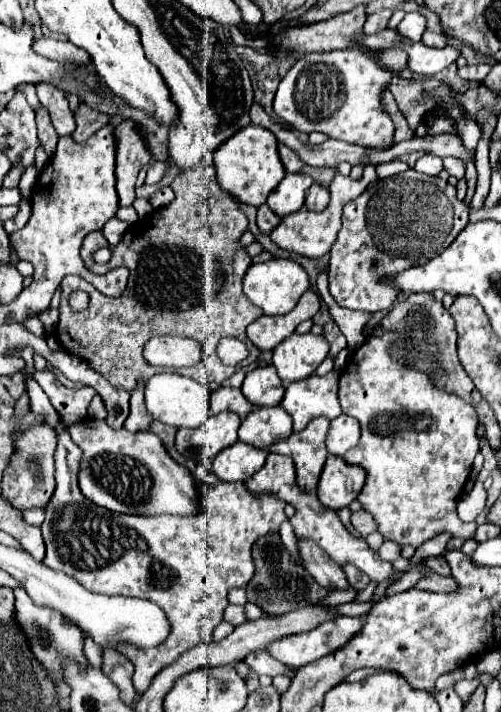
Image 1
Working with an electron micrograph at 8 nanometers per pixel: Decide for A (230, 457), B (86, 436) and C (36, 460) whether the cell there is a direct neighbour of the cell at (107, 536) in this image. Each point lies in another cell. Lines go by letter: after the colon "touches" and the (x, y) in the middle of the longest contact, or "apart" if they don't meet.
A: touches (231, 481)
B: touches (114, 510)
C: touches (54, 467)

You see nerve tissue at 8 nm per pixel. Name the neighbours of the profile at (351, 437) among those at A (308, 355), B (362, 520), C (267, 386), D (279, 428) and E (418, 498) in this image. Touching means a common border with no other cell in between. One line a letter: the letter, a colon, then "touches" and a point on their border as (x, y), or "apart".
A: apart
B: apart
C: apart
D: apart
E: touches (360, 431)

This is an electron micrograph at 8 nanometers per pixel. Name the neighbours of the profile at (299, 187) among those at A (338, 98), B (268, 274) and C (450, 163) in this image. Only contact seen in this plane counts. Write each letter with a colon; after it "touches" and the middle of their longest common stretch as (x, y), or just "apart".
A: apart
B: apart
C: apart

